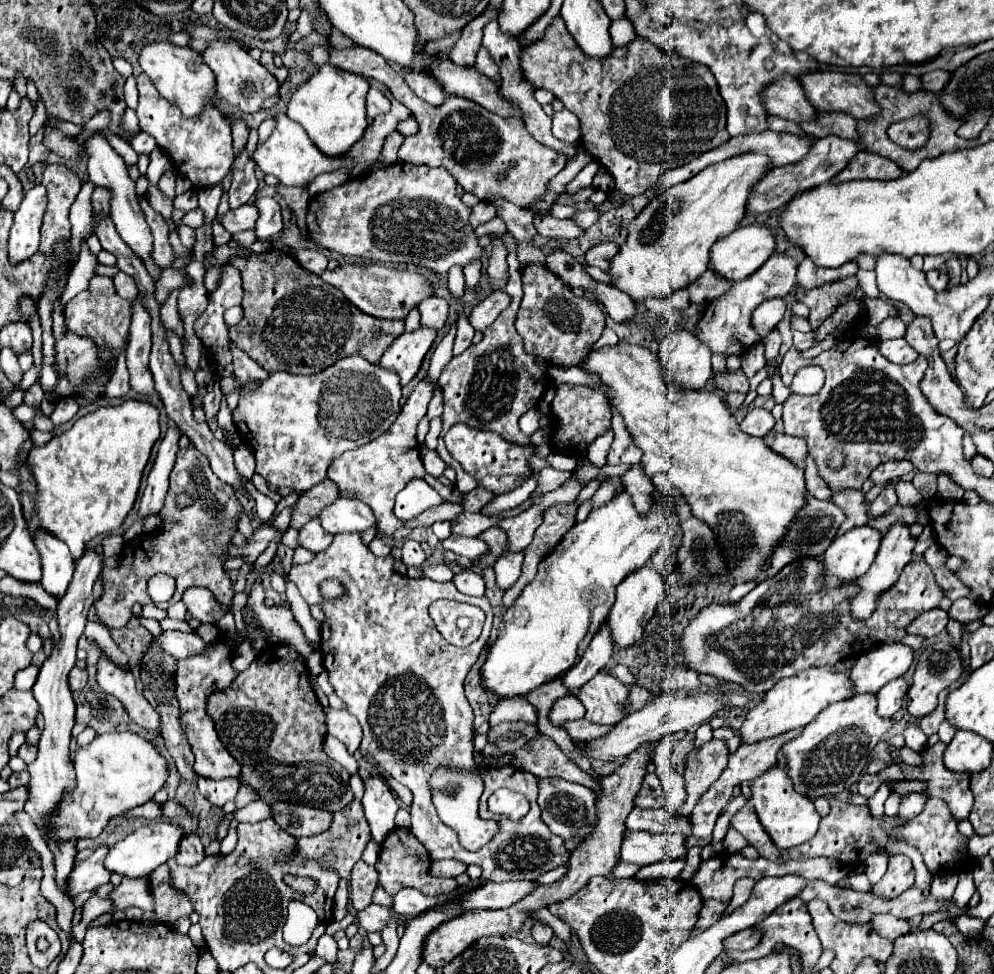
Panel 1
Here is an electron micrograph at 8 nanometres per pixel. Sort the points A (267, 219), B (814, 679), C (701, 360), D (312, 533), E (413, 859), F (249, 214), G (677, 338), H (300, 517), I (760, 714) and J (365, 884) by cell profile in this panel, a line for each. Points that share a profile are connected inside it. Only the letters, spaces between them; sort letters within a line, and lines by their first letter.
A
B I
C G
D
E
F
H
J

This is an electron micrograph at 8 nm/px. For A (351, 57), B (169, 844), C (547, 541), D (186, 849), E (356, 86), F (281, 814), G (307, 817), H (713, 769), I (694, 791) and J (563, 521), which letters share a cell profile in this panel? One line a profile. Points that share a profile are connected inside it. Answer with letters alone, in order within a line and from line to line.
A
B
C J
D
E
F G
H I

